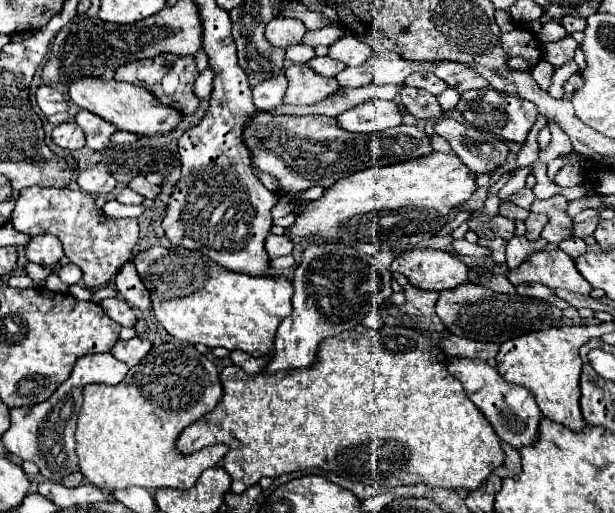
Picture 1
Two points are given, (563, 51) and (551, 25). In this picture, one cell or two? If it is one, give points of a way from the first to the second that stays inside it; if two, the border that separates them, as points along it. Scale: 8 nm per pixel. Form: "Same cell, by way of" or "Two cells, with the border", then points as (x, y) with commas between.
Two cells, with the border (543, 44), (557, 42), (558, 40), (561, 40), (562, 38), (565, 38), (568, 35)

